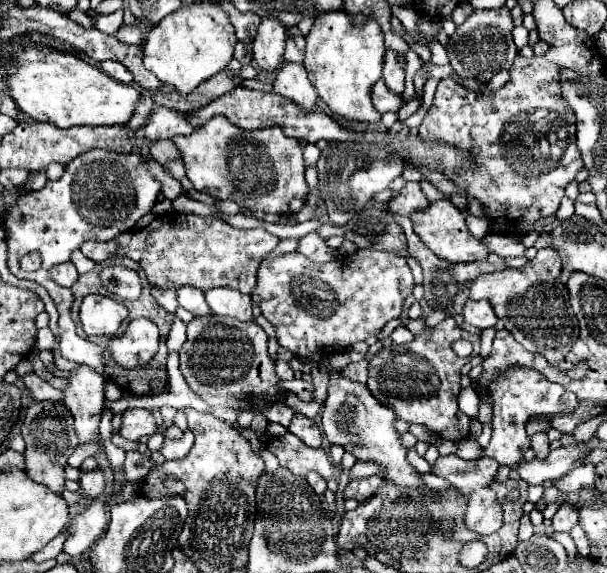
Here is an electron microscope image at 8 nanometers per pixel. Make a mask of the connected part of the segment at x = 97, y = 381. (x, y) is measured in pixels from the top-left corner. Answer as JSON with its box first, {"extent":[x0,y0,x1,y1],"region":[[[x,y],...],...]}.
{"extent":[64,363,106,443],"region":[[[82,363],[70,371],[68,383],[64,387],[64,401],[74,415],[74,427],[80,443],[90,441],[98,433],[98,423],[106,399],[104,383],[106,379],[102,375]]]}

